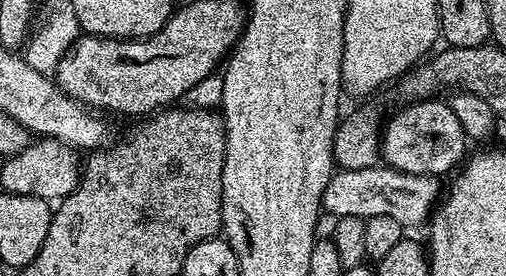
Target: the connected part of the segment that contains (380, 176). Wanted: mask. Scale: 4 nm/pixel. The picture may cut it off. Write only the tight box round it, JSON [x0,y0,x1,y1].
[322,164,444,228]

